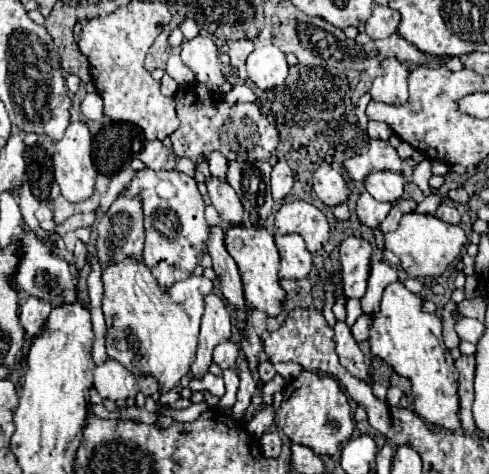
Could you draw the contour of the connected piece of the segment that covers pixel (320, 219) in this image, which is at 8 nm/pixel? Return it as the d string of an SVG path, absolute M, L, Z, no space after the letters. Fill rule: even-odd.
M305 200L283 204L275 214L275 234L301 234L307 250L313 254L329 240L329 222L325 214Z

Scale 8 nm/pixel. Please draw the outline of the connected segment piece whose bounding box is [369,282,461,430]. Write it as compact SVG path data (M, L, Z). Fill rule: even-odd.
M391 284L383 292L381 312L373 316L373 332L369 336L369 346L375 356L385 360L393 370L411 380L413 410L419 418L429 424L441 426L445 430L457 430L457 370L441 336L441 320L435 314L421 310L421 298L409 292L403 284Z

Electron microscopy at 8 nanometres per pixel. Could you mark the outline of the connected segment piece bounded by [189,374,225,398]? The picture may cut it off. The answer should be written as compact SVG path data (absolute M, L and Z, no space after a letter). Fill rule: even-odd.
M207 374L203 380L197 380L197 378L193 378L191 380L191 384L189 384L189 388L195 392L199 392L199 390L209 390L211 394L215 394L215 396L223 396L223 392L225 392L225 384L223 384L223 378L221 376L213 376L213 374Z

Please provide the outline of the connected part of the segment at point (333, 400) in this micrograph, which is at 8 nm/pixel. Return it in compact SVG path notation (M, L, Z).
M303 370L285 386L277 420L291 442L309 446L317 456L335 456L339 448L351 438L355 428L351 406L341 384L333 376L319 376L311 370Z

